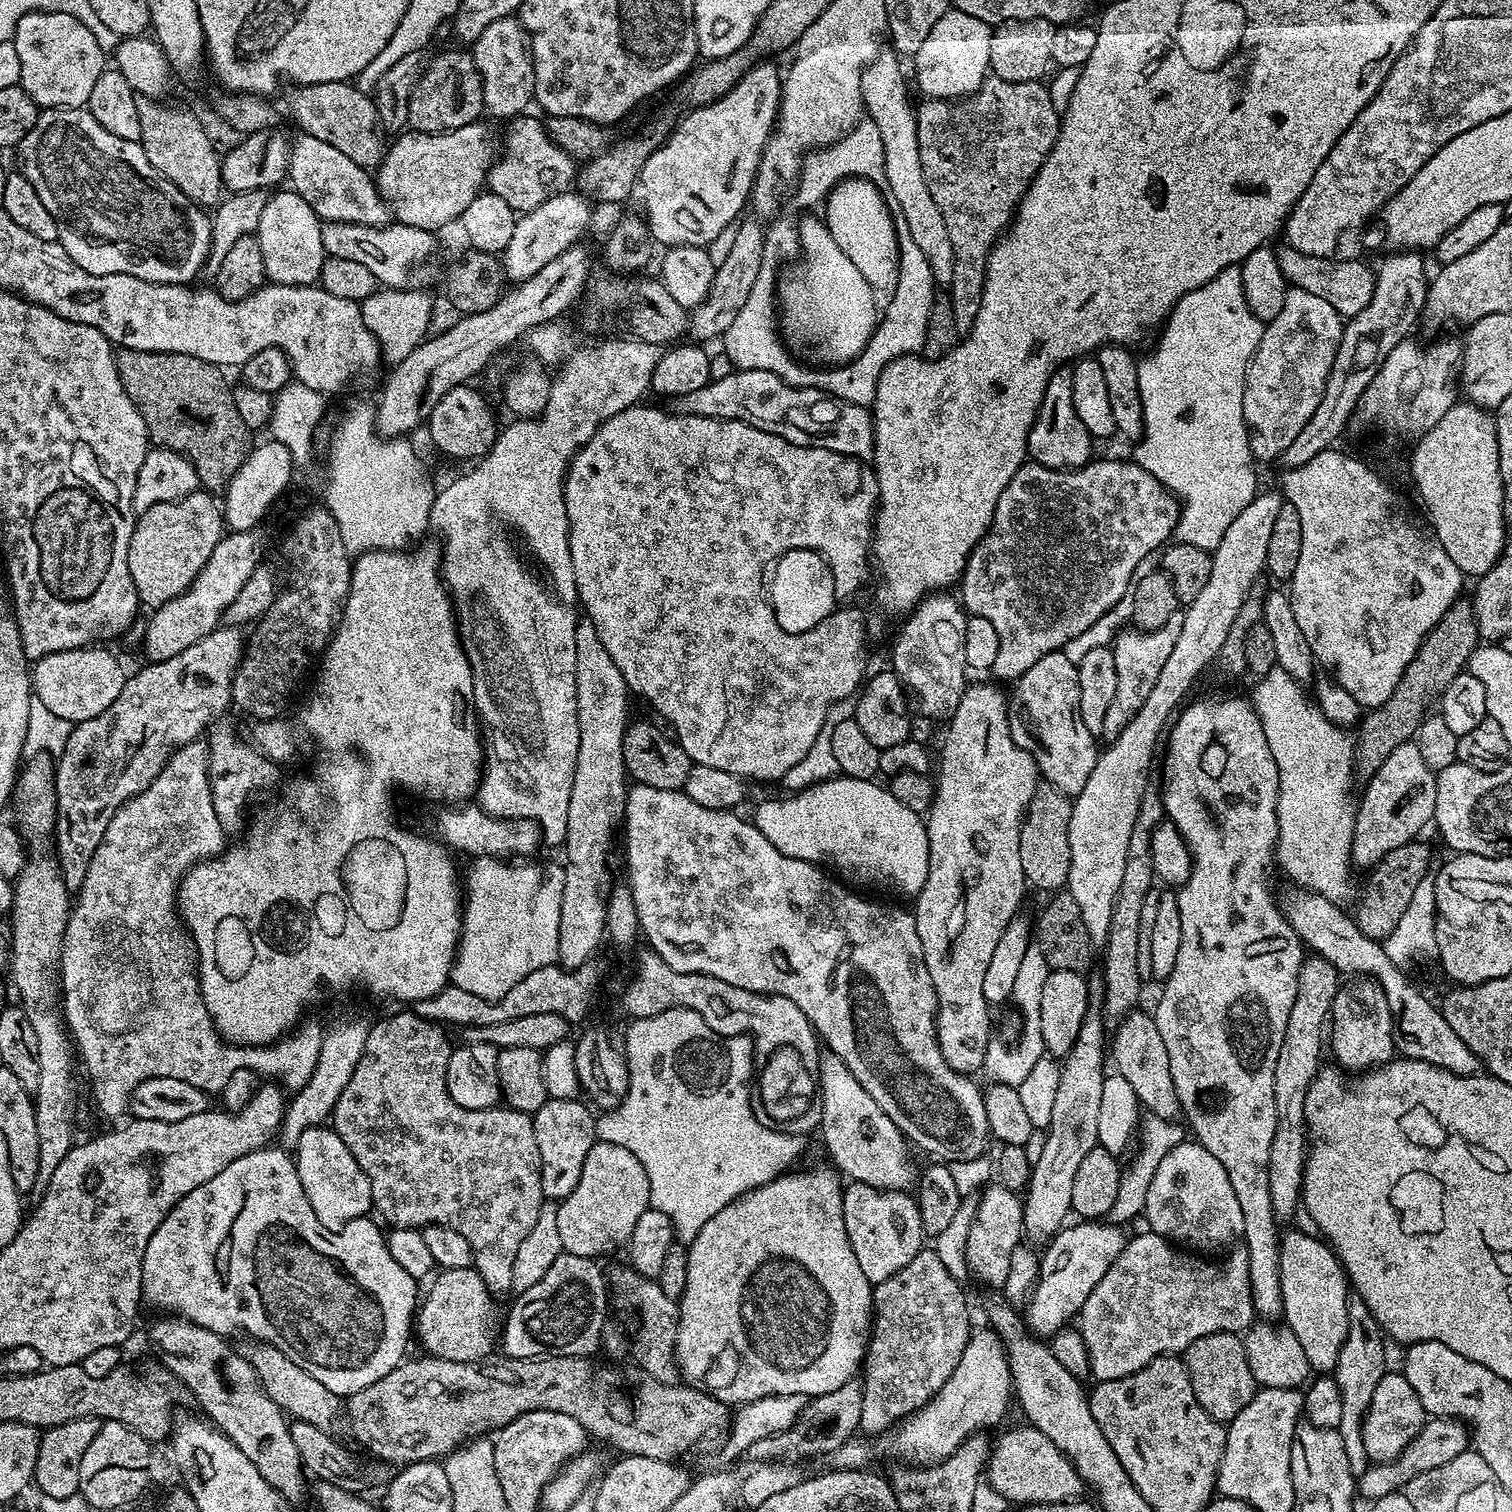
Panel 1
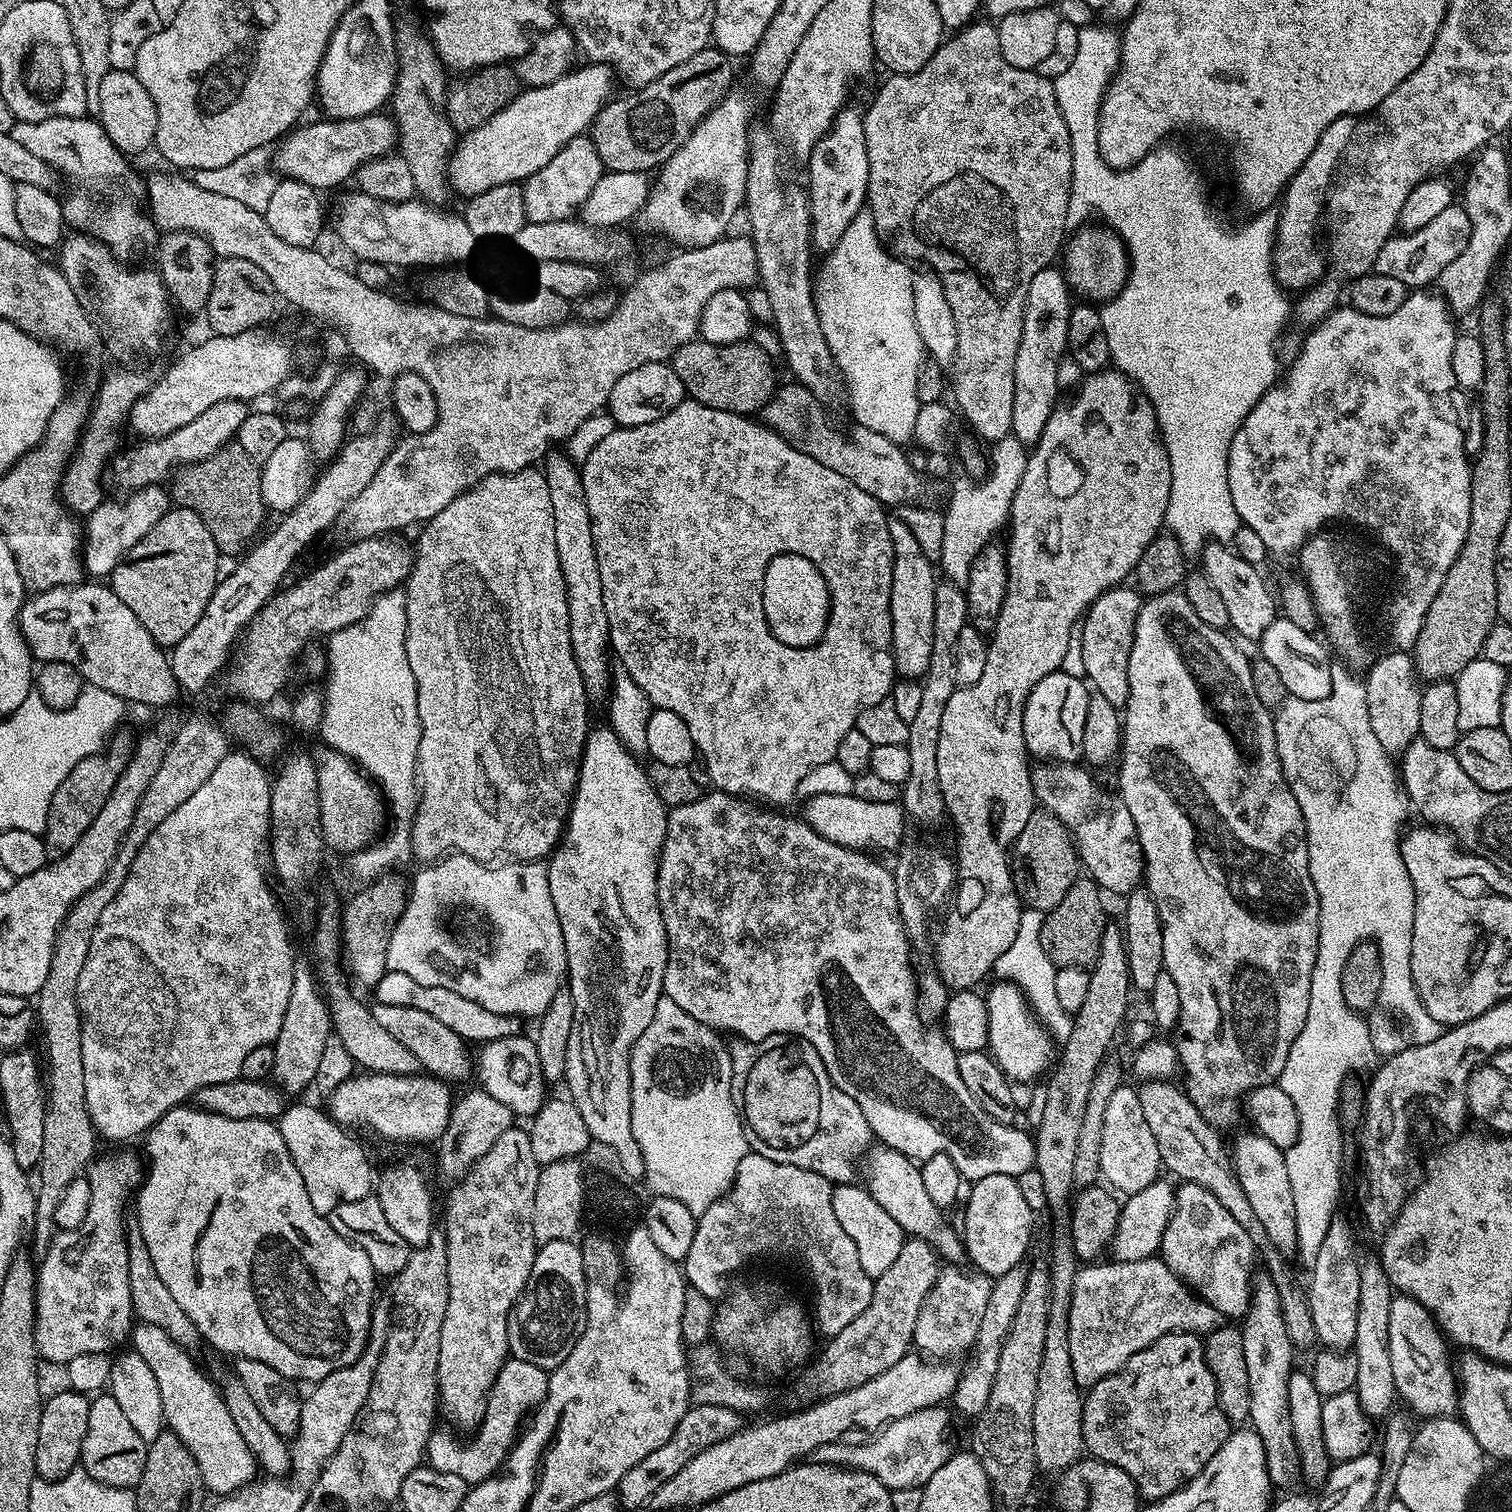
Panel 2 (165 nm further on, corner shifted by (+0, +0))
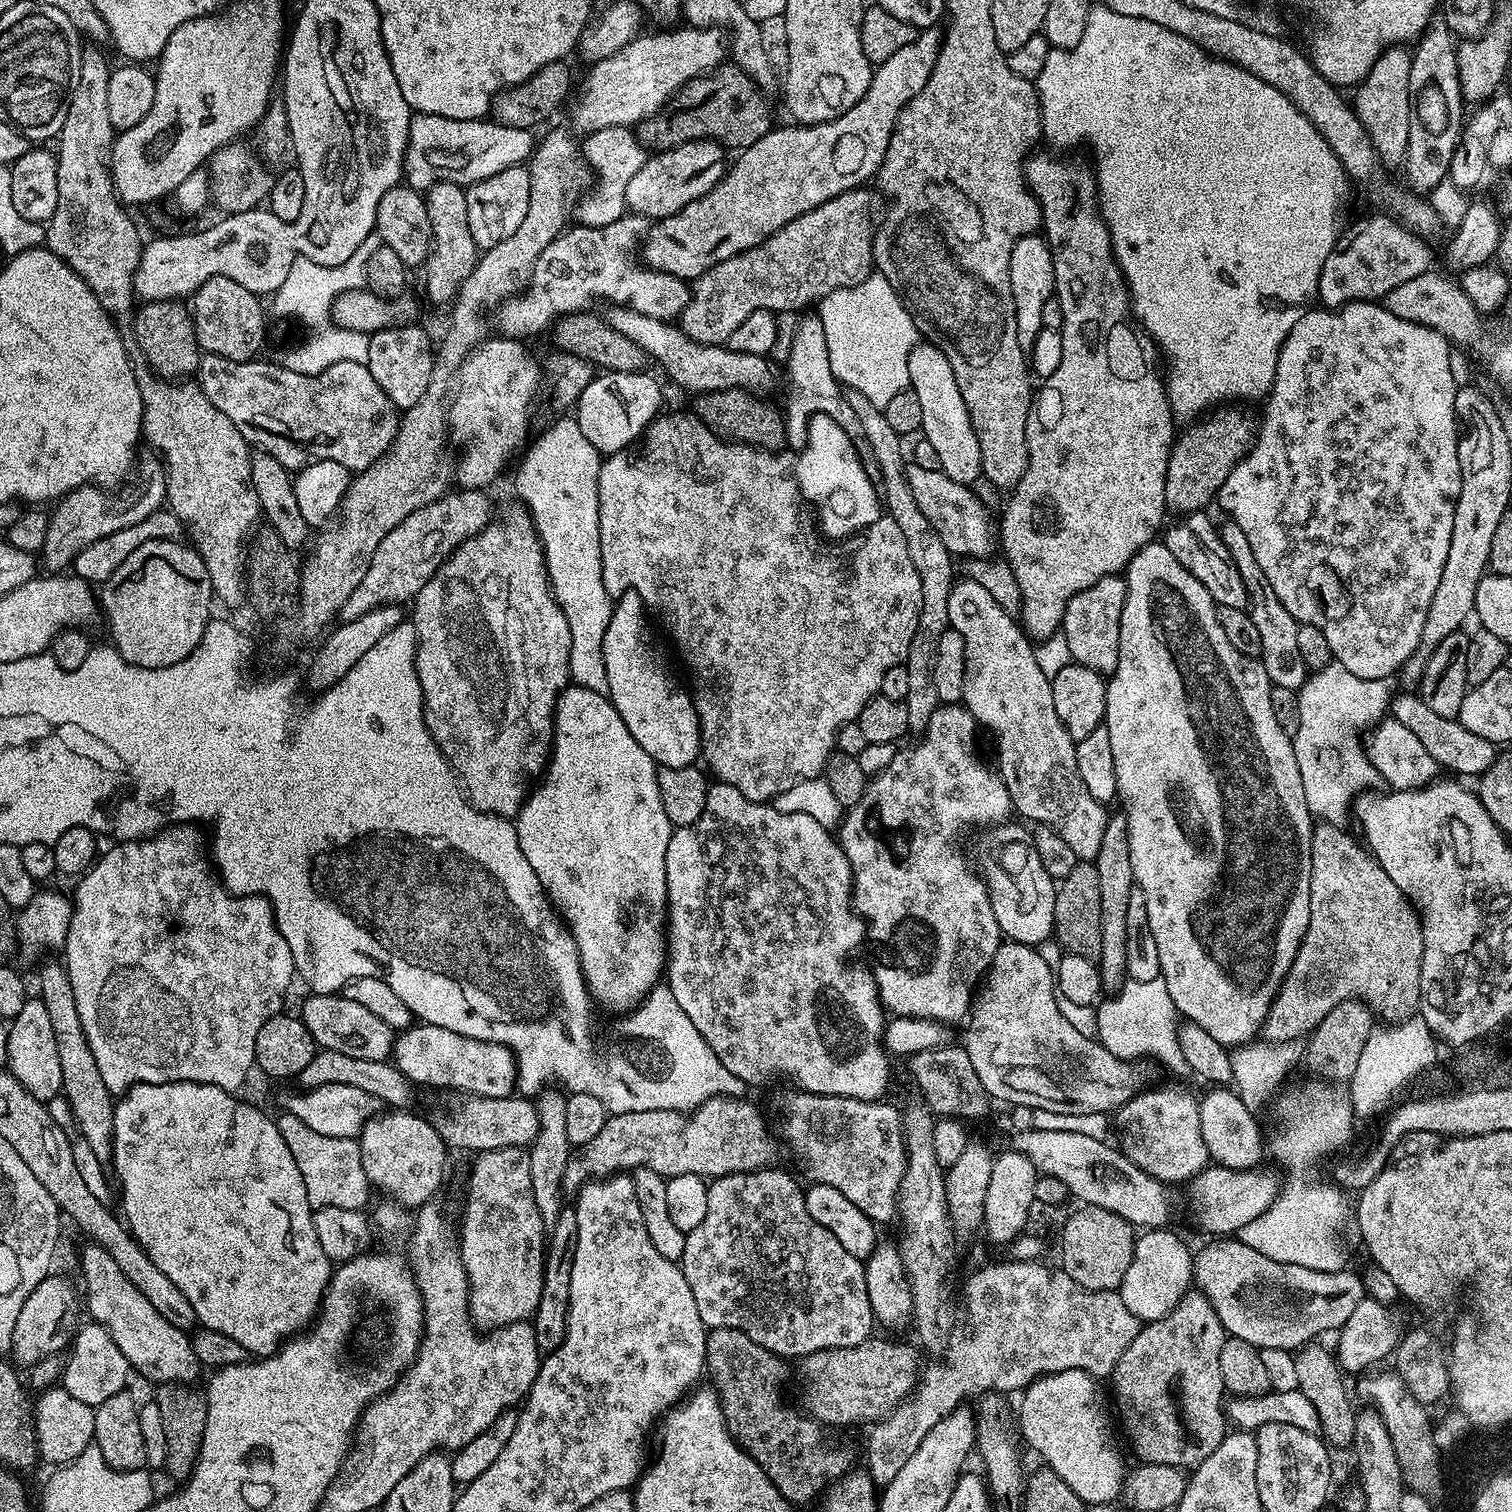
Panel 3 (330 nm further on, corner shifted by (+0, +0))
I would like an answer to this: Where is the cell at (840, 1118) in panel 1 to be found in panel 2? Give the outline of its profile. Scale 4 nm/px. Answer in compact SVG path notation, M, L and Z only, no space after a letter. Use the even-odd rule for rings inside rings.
M881 1144L873 1145L868 1152L870 1164L862 1168L868 1181L866 1184L868 1192L876 1202L900 1226L904 1232L912 1238L924 1239L937 1252L937 1255L947 1263L960 1264L967 1259L967 1252L964 1248L961 1235L955 1230L944 1224L943 1211L934 1205L927 1193L919 1167L908 1156L900 1151L888 1148Z

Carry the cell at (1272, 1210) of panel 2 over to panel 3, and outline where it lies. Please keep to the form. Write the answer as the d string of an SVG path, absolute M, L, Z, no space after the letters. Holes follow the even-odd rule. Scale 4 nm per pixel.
M1212 1086L1208 1093L1199 1097L1200 1125L1202 1126L1202 1142L1206 1142L1209 1157L1217 1165L1228 1168L1250 1169L1263 1163L1266 1140L1255 1118L1253 1109L1248 1107L1242 1098L1228 1086Z

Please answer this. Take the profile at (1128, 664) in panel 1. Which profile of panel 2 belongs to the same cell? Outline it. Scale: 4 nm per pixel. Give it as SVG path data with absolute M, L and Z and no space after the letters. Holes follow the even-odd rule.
M1117 586L1102 593L1082 617L1082 663L1086 665L1084 676L1090 681L1095 695L1104 696L1110 706L1119 709L1127 704L1130 694L1128 655L1134 642L1136 615L1140 613L1141 603L1141 593L1135 587Z

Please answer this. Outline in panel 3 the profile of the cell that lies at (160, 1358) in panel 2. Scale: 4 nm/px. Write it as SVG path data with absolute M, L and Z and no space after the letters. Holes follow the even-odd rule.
M88 1242L84 1248L84 1253L80 1256L80 1268L84 1271L84 1292L88 1295L88 1312L95 1323L101 1324L108 1333L110 1338L114 1338L114 1342L118 1342L118 1350L122 1350L122 1354L126 1354L129 1369L141 1372L148 1380L153 1380L153 1385L161 1384L187 1384L191 1385L192 1380L199 1372L202 1372L202 1365L198 1358L195 1357L192 1349L192 1342L189 1333L183 1332L175 1326L166 1322L158 1311L151 1306L149 1298L130 1282L121 1270L118 1268L117 1262L103 1248L103 1246L95 1242Z

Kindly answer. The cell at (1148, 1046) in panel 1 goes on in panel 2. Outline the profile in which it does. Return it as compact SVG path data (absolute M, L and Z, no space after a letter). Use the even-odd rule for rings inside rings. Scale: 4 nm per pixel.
M1171 1079L1146 1080L1139 1085L1142 1114L1146 1114L1146 1123L1150 1126L1150 1134L1154 1134L1154 1142L1158 1142L1158 1154L1161 1165L1177 1176L1177 1181L1198 1184L1207 1188L1220 1202L1226 1206L1234 1220L1246 1230L1254 1248L1261 1254L1264 1262L1285 1262L1266 1233L1265 1227L1258 1220L1246 1193L1242 1190L1242 1182L1238 1182L1236 1168L1226 1147L1221 1133L1212 1124L1202 1118L1202 1114L1188 1097L1187 1091L1180 1088Z

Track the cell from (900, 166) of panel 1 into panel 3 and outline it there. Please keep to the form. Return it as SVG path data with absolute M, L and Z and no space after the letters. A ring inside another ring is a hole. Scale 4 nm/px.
M924 342L917 343L908 359L908 383L910 391L918 394L918 402L922 405L920 432L923 439L930 441L935 447L942 461L940 471L954 478L954 482L975 485L975 480L981 479L984 470L982 450L974 434L974 426L962 398L958 378L954 376L944 348L935 348L934 345Z

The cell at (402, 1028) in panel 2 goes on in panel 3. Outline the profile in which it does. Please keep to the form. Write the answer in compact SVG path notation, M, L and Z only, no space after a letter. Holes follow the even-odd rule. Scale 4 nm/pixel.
M308 994L304 1005L298 1009L298 1015L306 1030L310 1030L317 1049L338 1050L338 1054L347 1054L350 1058L371 1060L388 1060L393 1055L397 1033L386 1022L382 1022L382 1018L376 1018L359 1002L350 1002L350 998L342 994Z

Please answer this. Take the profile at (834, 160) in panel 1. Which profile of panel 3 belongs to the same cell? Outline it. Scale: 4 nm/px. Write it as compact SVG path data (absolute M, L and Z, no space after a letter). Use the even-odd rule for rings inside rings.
M873 274L858 286L839 288L826 298L827 303L832 303L830 351L836 355L836 368L832 371L833 374L845 389L870 398L870 402L874 402L882 409L896 394L909 387L908 359L918 343L916 324L912 321L913 313L910 311L909 305L902 299L897 285L891 279L889 280L879 274Z

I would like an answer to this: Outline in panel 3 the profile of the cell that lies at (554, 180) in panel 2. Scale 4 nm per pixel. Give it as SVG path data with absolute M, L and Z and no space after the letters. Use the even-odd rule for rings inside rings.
M606 126L606 130L587 133L583 139L584 161L594 173L594 187L579 201L579 223L585 228L605 228L626 214L626 188L633 181L634 174L642 170L646 149L632 128L622 126Z

